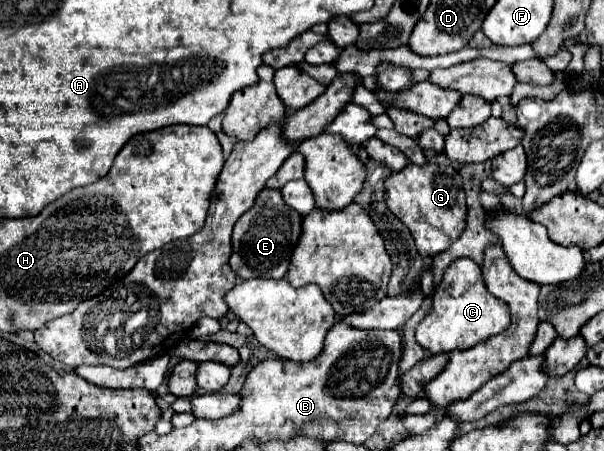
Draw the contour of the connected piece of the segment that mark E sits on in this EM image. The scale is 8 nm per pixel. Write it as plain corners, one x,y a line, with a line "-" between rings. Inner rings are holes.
293,151
287,157
287,161
281,165
277,175
267,181
267,187
273,187
273,189
263,189
257,195
253,207
249,211
245,211
241,215
241,219
235,223
233,255
229,259
229,265
237,277
241,277
241,279
283,279
287,275
289,259
301,237
303,215
299,215
295,209
291,209
283,201
279,189
287,181
301,179
303,171
305,171
305,159
299,151

